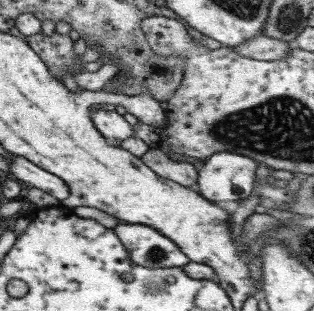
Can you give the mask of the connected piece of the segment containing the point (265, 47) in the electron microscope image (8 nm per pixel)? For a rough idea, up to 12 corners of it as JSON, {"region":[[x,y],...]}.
{"region":[[259,35],[233,47],[239,56],[268,61],[289,55],[295,42]]}

